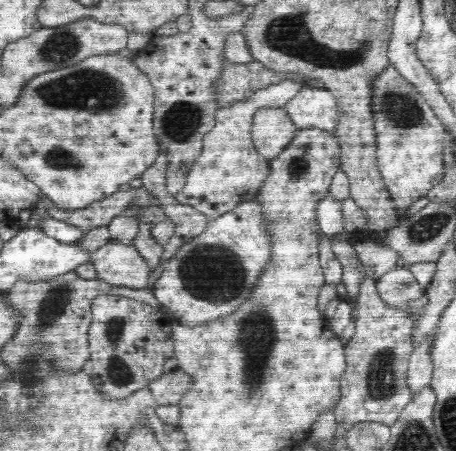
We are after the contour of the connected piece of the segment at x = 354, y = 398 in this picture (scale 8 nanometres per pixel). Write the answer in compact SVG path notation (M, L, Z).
M365 276L359 284L357 296L357 319L355 333L345 344L345 372L340 378L340 400L334 408L336 429L340 426L350 426L353 422L376 422L392 427L400 418L402 409L412 402L413 393L407 383L412 346L412 320L406 313L388 307L377 291L377 281Z

